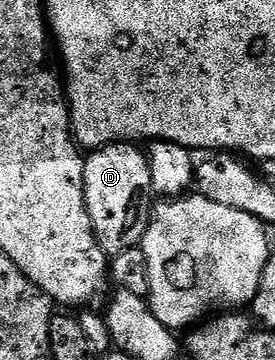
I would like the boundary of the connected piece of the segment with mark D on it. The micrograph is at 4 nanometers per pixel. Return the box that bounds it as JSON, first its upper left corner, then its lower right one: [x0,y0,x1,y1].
[84,142,151,256]

